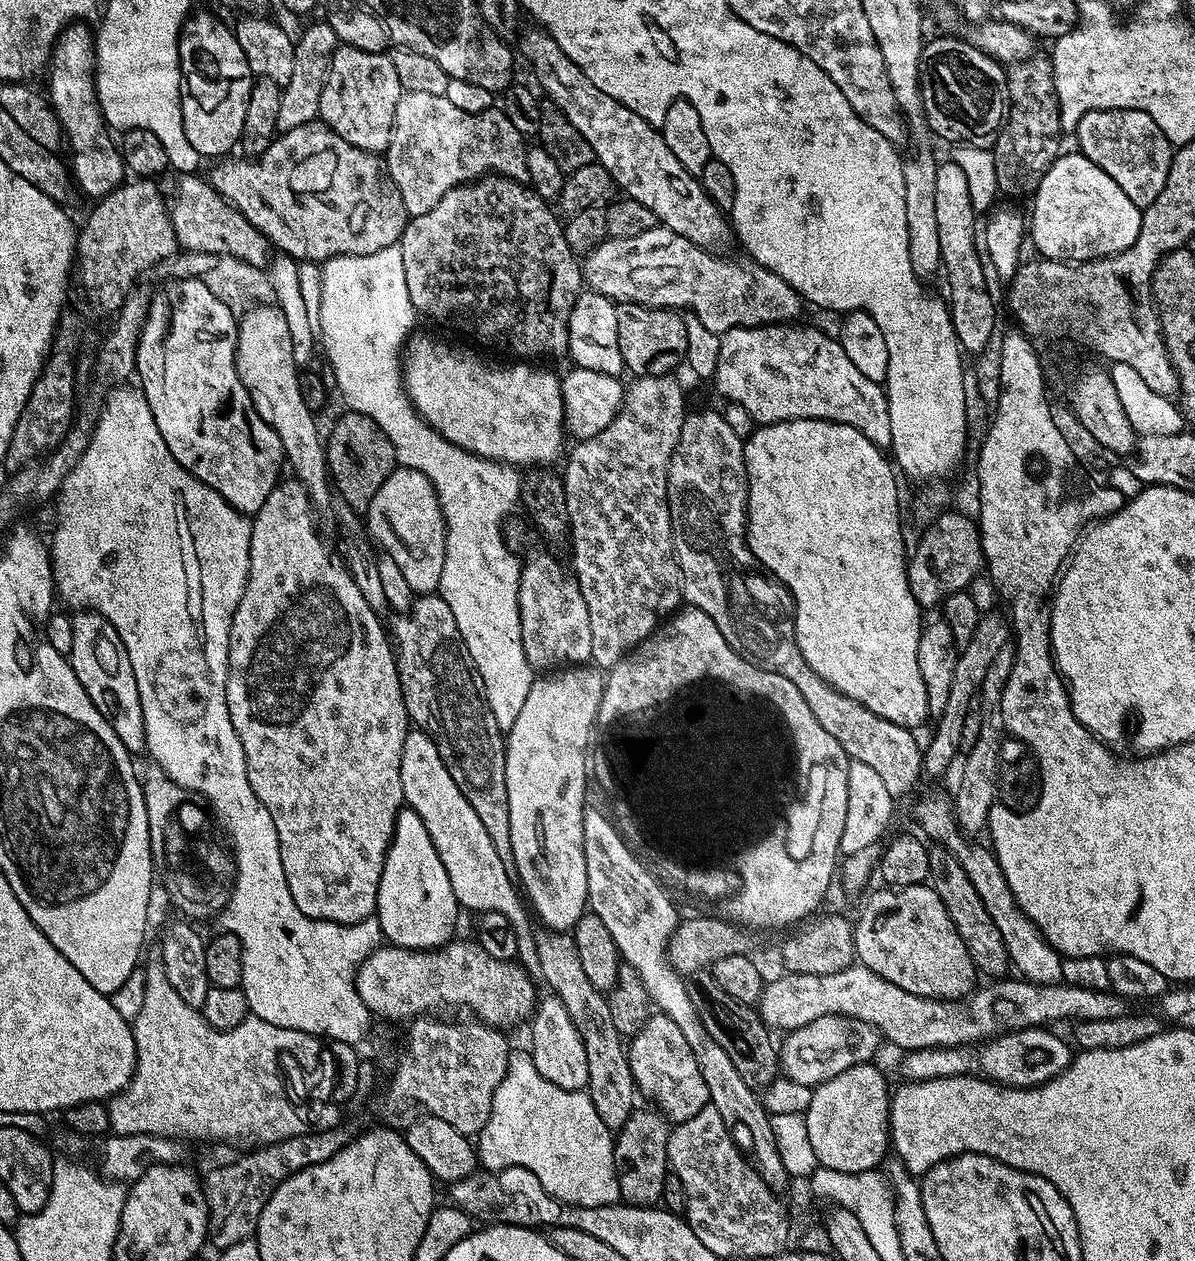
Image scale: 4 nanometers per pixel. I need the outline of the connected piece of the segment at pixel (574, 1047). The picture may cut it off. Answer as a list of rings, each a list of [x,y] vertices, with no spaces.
[[[551,994],[545,995],[537,1003],[535,1012],[530,1017],[532,1024],[532,1061],[538,1066],[538,1074],[546,1078],[546,1082],[554,1082],[554,1086],[562,1086],[562,1090],[584,1090],[588,1087],[588,1063],[586,1062],[586,1046],[570,1020],[570,1013],[560,999]]]

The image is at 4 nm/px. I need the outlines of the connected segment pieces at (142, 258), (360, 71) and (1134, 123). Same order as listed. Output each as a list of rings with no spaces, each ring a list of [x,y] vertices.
[[[132,178],[113,188],[106,196],[99,197],[88,216],[84,228],[79,229],[76,238],[75,279],[80,279],[80,288],[84,291],[84,300],[100,316],[111,317],[116,314],[124,301],[133,295],[132,287],[140,275],[148,274],[156,263],[169,259],[178,252],[176,235],[166,196],[160,193],[157,181],[152,178]]]
[[[340,44],[334,50],[326,86],[322,90],[319,119],[346,142],[367,152],[384,154],[390,142],[395,107],[401,93],[394,62],[390,62],[387,54]]]
[[[1090,110],[1090,114],[1082,114],[1074,130],[1074,136],[1080,143],[1078,145],[1080,155],[1090,158],[1094,166],[1106,170],[1106,174],[1110,174],[1110,178],[1114,178],[1114,182],[1122,186],[1126,198],[1130,198],[1134,206],[1138,206],[1141,210],[1148,208],[1150,202],[1154,202],[1154,198],[1162,194],[1162,190],[1166,187],[1166,178],[1170,174],[1174,145],[1168,141],[1166,134],[1162,134],[1158,122],[1154,122],[1150,114],[1142,110]]]

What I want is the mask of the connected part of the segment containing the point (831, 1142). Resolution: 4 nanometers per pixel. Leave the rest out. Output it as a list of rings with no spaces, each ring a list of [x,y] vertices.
[[[872,1062],[855,1064],[850,1070],[842,1070],[842,1074],[817,1084],[811,1089],[812,1097],[809,1098],[808,1109],[803,1115],[806,1118],[806,1131],[810,1133],[810,1146],[814,1146],[819,1167],[846,1174],[858,1174],[879,1169],[885,1163],[886,1155],[884,1154],[890,1150],[888,1127],[890,1087],[888,1088],[883,1074],[874,1065],[875,1063]]]

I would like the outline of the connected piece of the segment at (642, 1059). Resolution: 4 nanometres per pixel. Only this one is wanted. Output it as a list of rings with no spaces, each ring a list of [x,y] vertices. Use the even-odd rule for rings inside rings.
[[[661,1012],[649,1015],[642,1030],[633,1036],[628,1044],[628,1061],[631,1064],[632,1077],[635,1079],[637,1091],[650,1099],[655,1107],[664,1113],[665,1117],[673,1123],[686,1121],[692,1118],[698,1111],[709,1105],[709,1087],[702,1078],[701,1070],[697,1066],[697,1058],[688,1046],[685,1036],[674,1024],[669,1016]]]

